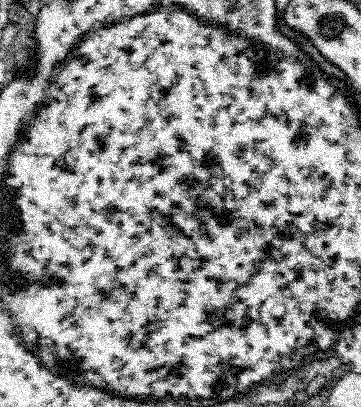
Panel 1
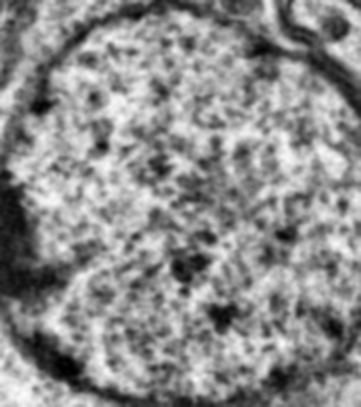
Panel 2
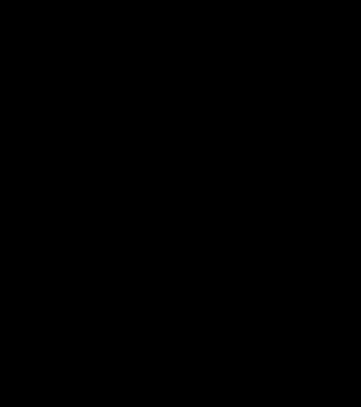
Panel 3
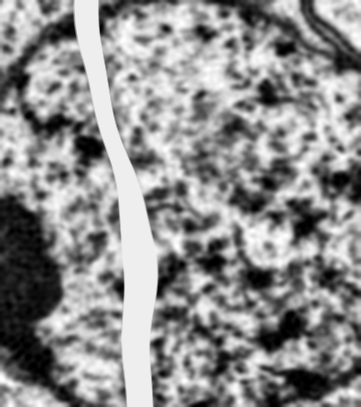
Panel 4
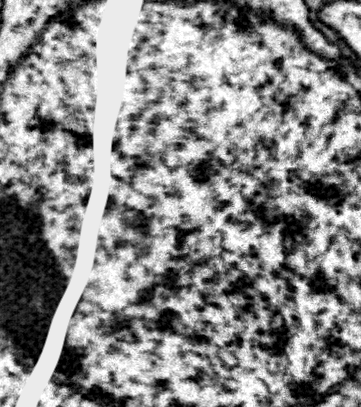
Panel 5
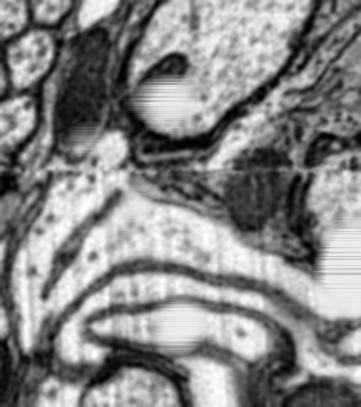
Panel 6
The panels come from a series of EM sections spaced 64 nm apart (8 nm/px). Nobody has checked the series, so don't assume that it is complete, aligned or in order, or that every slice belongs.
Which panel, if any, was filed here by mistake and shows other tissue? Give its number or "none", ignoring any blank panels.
6

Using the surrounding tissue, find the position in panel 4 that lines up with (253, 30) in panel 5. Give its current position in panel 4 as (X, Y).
(254, 21)

